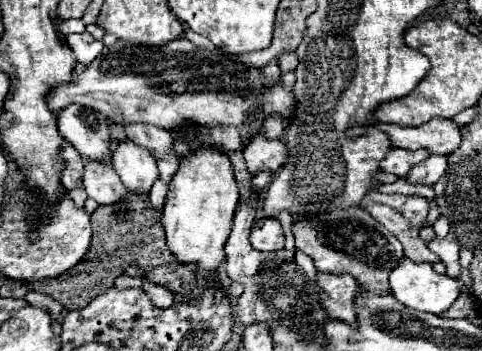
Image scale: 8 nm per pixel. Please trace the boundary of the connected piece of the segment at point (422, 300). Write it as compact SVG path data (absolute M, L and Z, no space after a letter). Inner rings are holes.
M407 258L401 260L401 264L389 274L389 286L391 286L391 294L405 304L407 308L419 310L419 312L431 312L431 314L443 314L445 310L451 308L451 304L457 300L459 286L453 278L449 276L439 276L429 264L415 264Z

